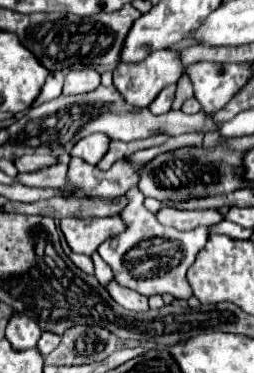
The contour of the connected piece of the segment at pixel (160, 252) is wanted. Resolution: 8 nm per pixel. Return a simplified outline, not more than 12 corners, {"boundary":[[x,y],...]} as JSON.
{"boundary":[[127,191],[127,233],[99,245],[115,281],[189,299],[185,279],[209,229],[155,221]]}

